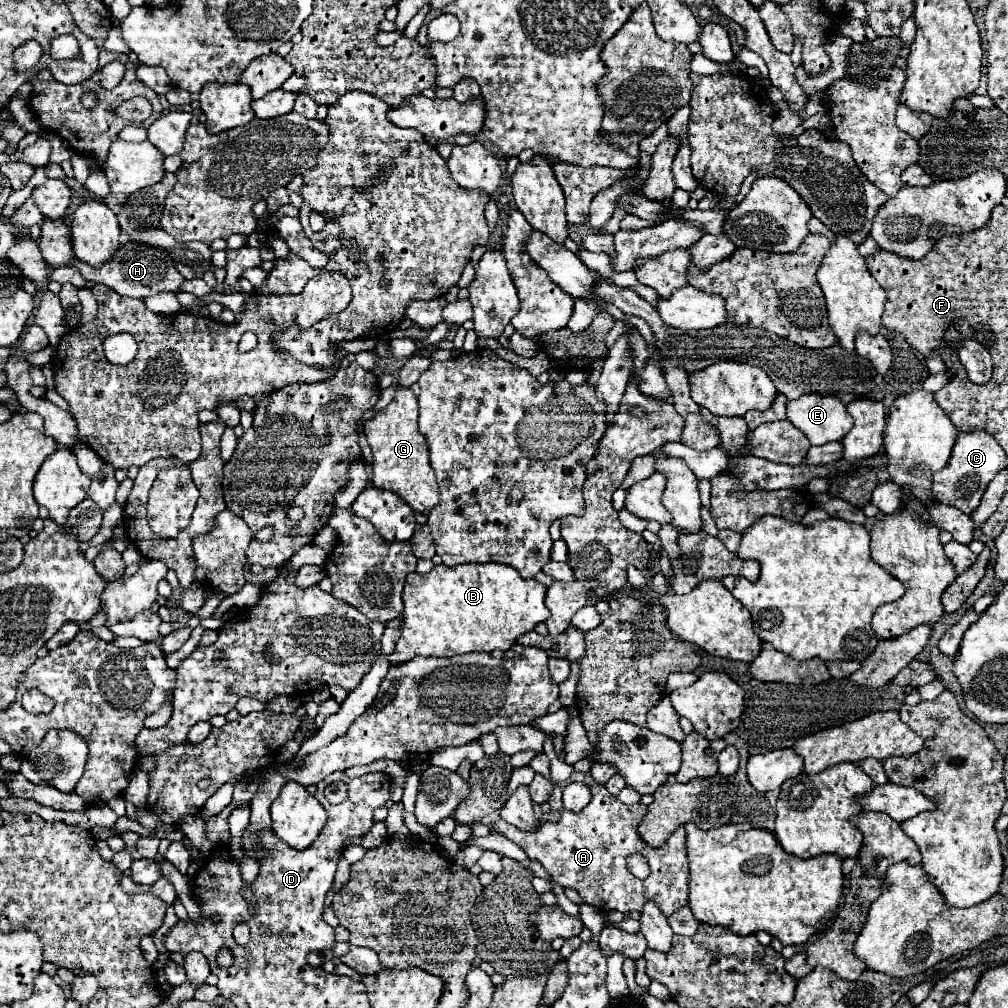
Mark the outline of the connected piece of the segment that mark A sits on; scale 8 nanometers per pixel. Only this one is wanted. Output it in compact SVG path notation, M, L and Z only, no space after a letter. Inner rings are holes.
M573 773L569 777L569 783L573 781L581 781L591 789L591 801L583 811L573 813L563 807L561 789L567 785L567 781L563 781L553 787L553 793L549 797L551 809L561 813L559 821L545 821L535 831L521 831L513 825L507 825L507 821L499 819L495 825L491 825L491 831L509 837L531 859L537 859L555 883L559 883L565 889L575 889L589 905L593 905L601 913L609 913L613 909L623 913L641 913L643 905L647 901L653 901L661 909L661 913L669 917L677 909L685 907L689 893L689 859L685 847L685 827L679 827L661 847L649 847L637 831L647 811L645 805L623 805L605 789L605 785L589 785L589 773ZM633 853L641 853L651 867L651 875L643 881L631 875L627 869L625 859Z

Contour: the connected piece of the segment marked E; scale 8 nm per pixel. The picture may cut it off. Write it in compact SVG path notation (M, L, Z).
M817 393L787 401L787 419L805 433L811 445L841 441L853 425L851 415L837 397Z

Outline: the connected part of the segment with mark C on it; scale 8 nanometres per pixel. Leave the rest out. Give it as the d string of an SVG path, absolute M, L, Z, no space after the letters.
M981 431L981 433L959 433L947 467L933 475L933 495L939 503L957 507L965 515L971 515L977 509L977 505L979 505L979 501L987 489L987 483L1005 465L1007 465L1007 455L1001 449L1001 445L989 433L985 433L985 431Z

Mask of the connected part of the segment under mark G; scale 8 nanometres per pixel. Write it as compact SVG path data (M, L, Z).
M397 387L393 401L363 423L367 441L373 451L373 487L397 493L413 511L423 513L439 503L439 487L429 465L425 437L417 429L417 397L411 389Z

